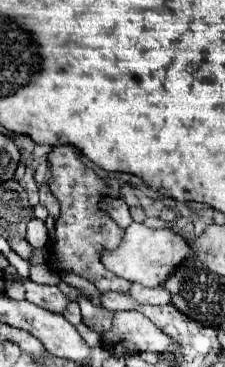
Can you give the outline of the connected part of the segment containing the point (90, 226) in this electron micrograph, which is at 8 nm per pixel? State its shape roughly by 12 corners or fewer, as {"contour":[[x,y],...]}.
{"contour":[[70,145],[48,155],[56,269],[98,291],[130,283],[100,263],[124,233],[100,209],[106,181]]}

